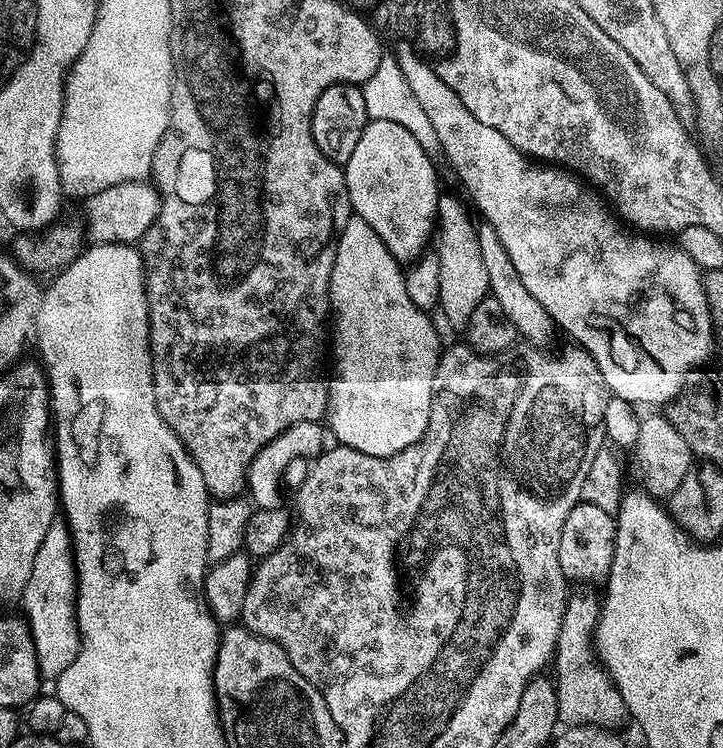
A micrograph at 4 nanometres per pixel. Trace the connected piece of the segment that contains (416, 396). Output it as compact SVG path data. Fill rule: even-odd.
M350 218L340 232L328 299L334 320L336 316L336 329L330 332L330 352L336 355L336 365L330 368L326 424L336 435L335 443L378 458L393 456L414 446L424 436L430 420L432 387L442 343L428 317L431 315L410 302L401 265L364 220Z

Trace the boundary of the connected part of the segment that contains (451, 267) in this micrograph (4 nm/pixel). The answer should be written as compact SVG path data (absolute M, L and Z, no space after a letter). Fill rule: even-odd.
M444 194L436 203L438 240L440 236L440 241L435 245L434 252L442 252L440 276L452 276L452 284L440 284L439 311L444 311L445 318L454 327L463 329L467 325L474 306L478 306L480 299L489 295L489 289L486 269L482 264L482 256L476 241L474 220L468 217L468 212L464 209L465 201L461 200L455 200L454 197ZM468 268L476 268L476 284L468 284Z

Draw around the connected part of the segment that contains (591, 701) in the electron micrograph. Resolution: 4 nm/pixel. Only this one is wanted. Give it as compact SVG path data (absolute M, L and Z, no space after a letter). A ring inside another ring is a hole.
M576 590L571 593L566 602L566 610L562 614L562 630L558 634L558 642L554 653L554 668L556 664L556 698L558 700L558 721L564 726L591 726L594 728L615 729L616 724L629 719L626 702L622 702L622 694L617 690L616 684L608 677L608 671L600 663L594 647L596 624L600 620L601 597L596 596L592 590Z

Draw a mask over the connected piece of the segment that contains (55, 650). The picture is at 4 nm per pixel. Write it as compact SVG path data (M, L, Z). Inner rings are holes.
M57 522L46 530L46 538L42 538L42 546L38 546L38 555L34 557L34 570L30 570L30 582L26 582L26 590L22 597L24 604L23 619L26 621L28 635L36 651L36 661L40 663L40 674L45 681L55 681L56 677L74 662L80 645L80 631L76 629L76 565L72 554L72 537L68 534L68 525Z

